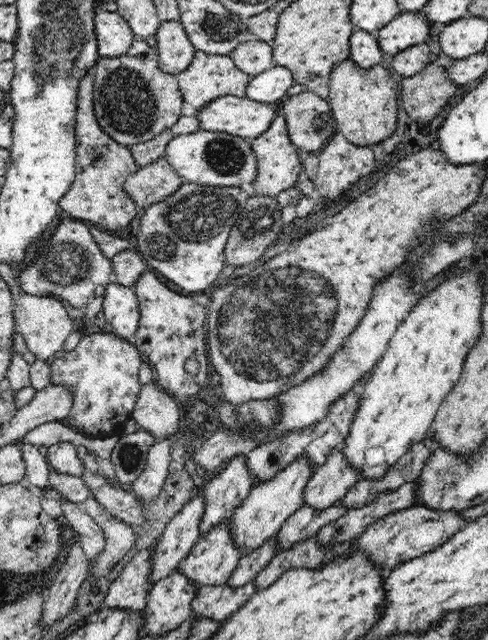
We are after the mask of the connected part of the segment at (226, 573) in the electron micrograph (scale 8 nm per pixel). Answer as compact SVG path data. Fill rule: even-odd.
M228 521L215 526L203 540L194 543L189 556L177 568L195 588L222 585L237 569L241 551L237 551L228 531Z

